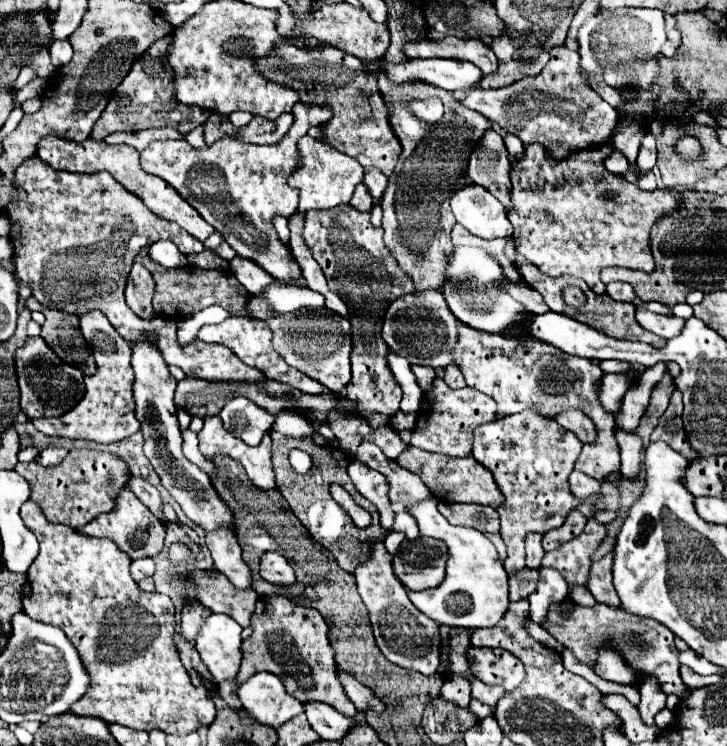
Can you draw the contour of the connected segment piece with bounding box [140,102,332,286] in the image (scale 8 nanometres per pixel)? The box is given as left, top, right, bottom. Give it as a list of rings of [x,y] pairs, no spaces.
[[[296,102],[292,110],[294,124],[282,136],[282,142],[274,146],[246,144],[236,138],[222,138],[206,148],[192,148],[186,140],[152,142],[140,152],[142,168],[174,186],[178,194],[224,236],[238,256],[258,262],[272,278],[292,286],[306,286],[302,270],[294,262],[290,250],[282,246],[272,218],[288,218],[298,210],[298,192],[288,186],[288,176],[298,164],[296,144],[308,128],[328,122],[330,114],[332,110],[328,106],[306,106],[306,102]]]

